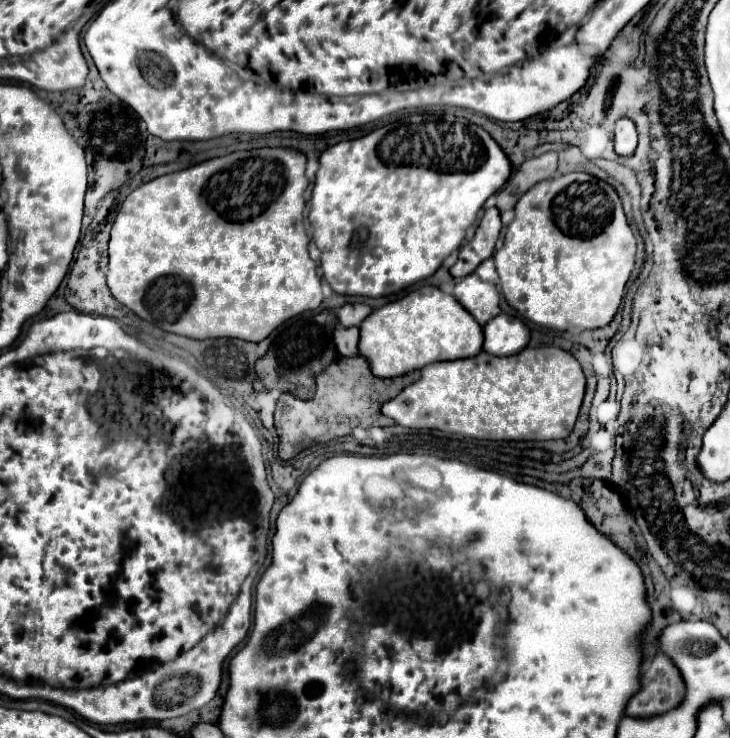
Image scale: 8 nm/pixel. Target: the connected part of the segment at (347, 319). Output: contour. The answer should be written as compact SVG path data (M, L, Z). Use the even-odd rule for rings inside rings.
M346 304L338 310L338 320L344 328L360 326L370 312L372 312L372 308L366 304Z

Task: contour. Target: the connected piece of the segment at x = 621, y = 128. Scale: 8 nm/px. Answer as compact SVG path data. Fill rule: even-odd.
M620 118L616 122L614 144L616 144L616 154L620 154L620 156L628 156L634 152L636 144L638 144L638 134L636 134L636 126L630 118Z

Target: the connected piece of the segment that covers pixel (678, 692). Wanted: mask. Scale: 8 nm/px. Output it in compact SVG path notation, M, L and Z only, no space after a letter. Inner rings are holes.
M656 654L640 676L640 690L626 704L626 714L648 718L676 708L684 698L684 682L676 666L664 654Z

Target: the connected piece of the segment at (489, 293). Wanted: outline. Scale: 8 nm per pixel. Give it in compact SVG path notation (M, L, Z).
M470 274L458 280L454 288L454 298L484 326L490 318L500 314L500 296L494 284L482 282L478 274Z

